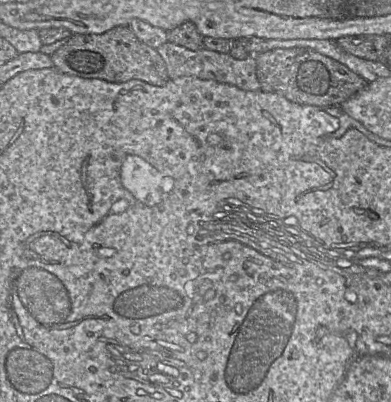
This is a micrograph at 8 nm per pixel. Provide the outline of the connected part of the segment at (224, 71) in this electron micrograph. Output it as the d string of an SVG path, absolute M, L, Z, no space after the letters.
M165 42L156 48L163 58L169 79L182 76L192 76L203 80L215 80L220 83L230 84L245 91L257 91L261 89L256 75L255 55L249 55L246 59L239 60L207 48L190 50L184 46Z

